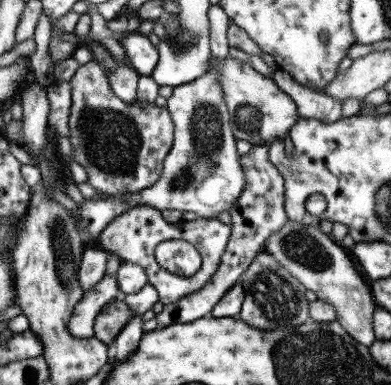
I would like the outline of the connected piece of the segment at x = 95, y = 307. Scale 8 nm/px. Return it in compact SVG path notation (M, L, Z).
M114 274L103 275L95 286L83 291L68 318L66 330L75 338L91 337L92 324L101 307L111 300L123 301L124 295L124 292L121 292L117 286Z

